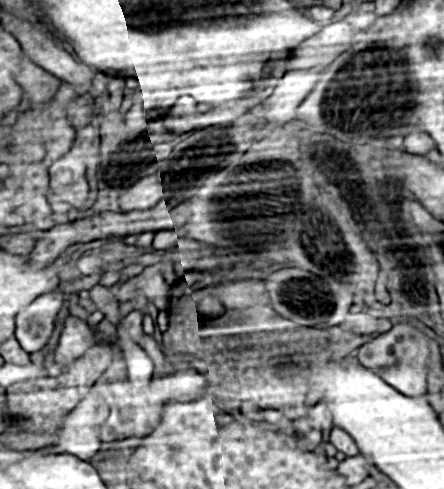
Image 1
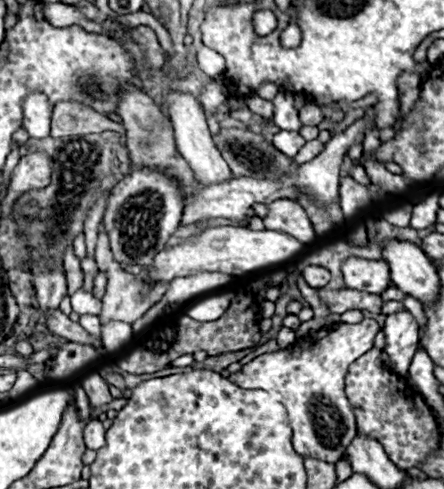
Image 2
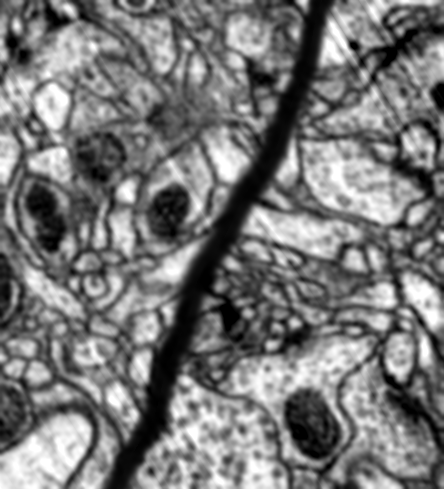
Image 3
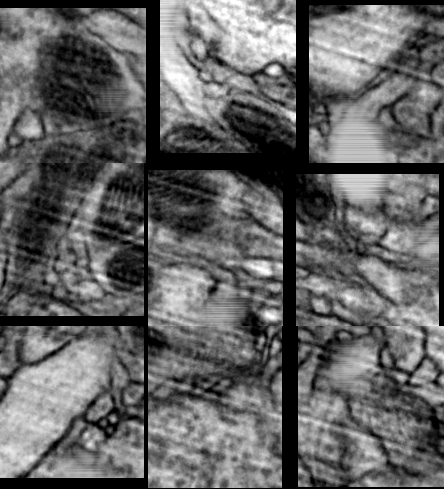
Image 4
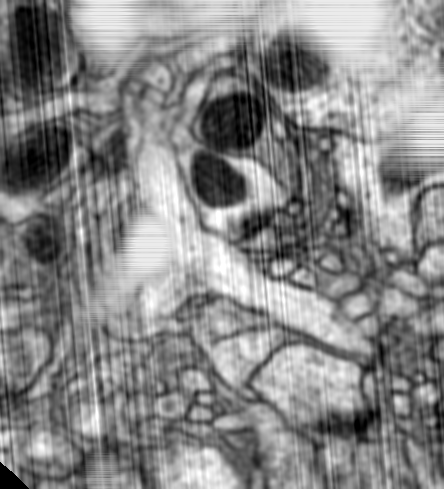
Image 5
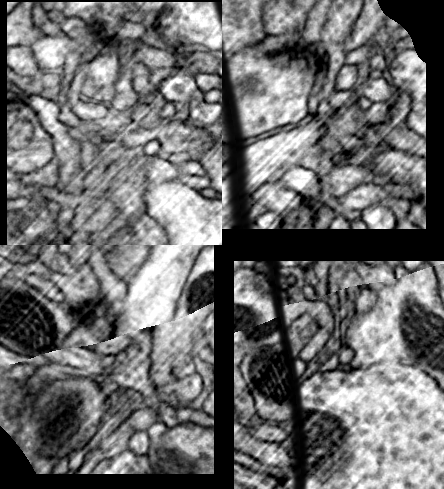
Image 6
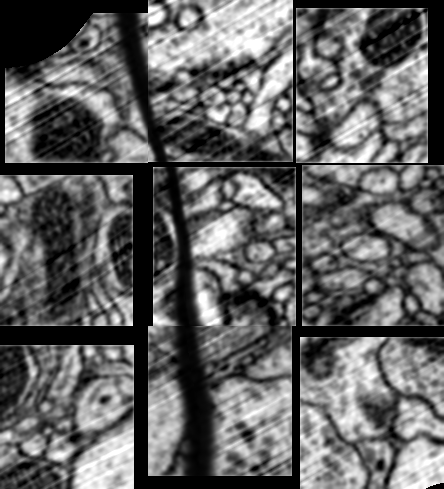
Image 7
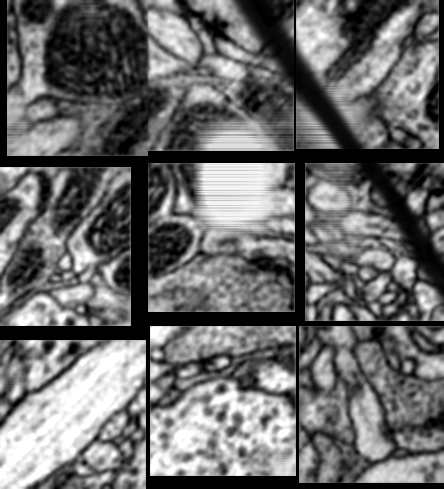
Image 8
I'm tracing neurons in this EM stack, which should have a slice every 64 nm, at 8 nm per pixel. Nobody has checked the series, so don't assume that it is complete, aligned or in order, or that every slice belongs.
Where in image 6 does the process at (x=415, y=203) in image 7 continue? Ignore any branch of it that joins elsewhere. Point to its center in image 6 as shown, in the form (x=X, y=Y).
(x=378, y=113)

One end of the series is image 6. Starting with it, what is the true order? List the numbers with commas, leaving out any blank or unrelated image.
6, 5, 3, 2, 7, 4, 1, 8

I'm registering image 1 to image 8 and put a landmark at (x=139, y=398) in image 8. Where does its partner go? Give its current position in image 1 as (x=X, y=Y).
(x=321, y=417)

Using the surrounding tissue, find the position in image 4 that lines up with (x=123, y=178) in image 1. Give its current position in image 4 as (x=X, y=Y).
(x=309, y=209)

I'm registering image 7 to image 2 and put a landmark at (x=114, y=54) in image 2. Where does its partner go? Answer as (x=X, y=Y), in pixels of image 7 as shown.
(x=83, y=95)

